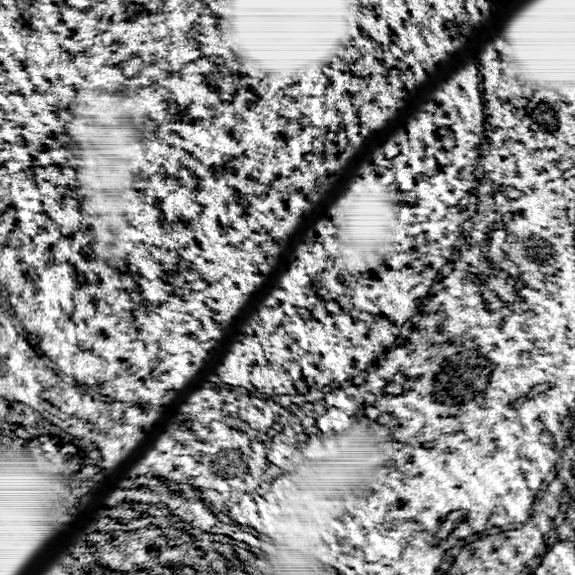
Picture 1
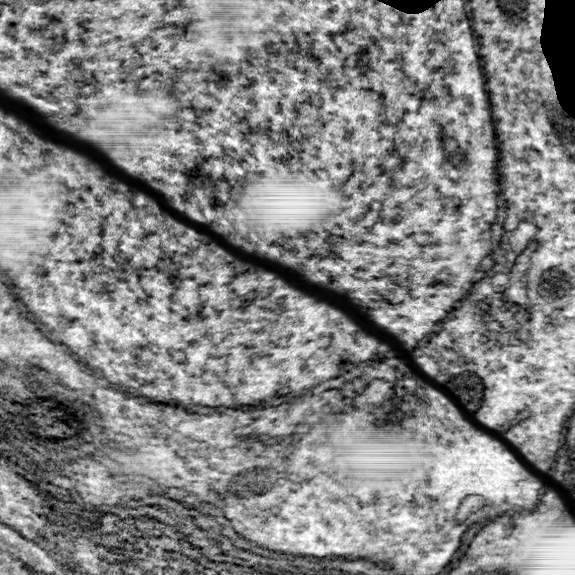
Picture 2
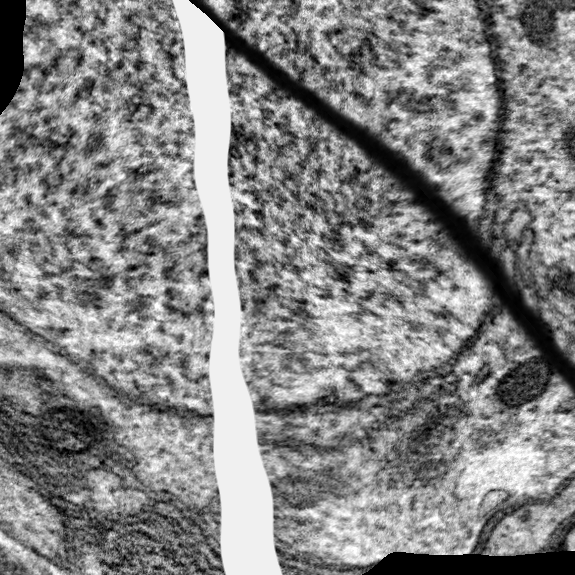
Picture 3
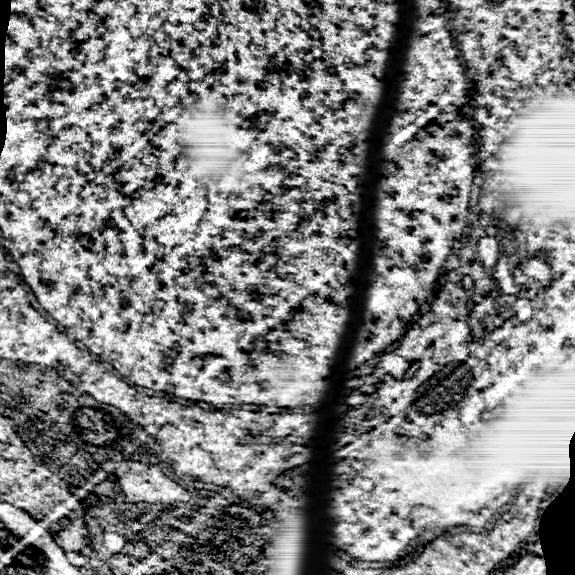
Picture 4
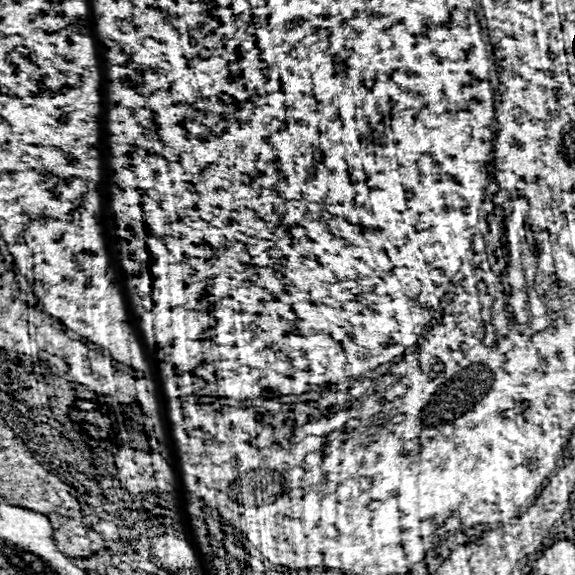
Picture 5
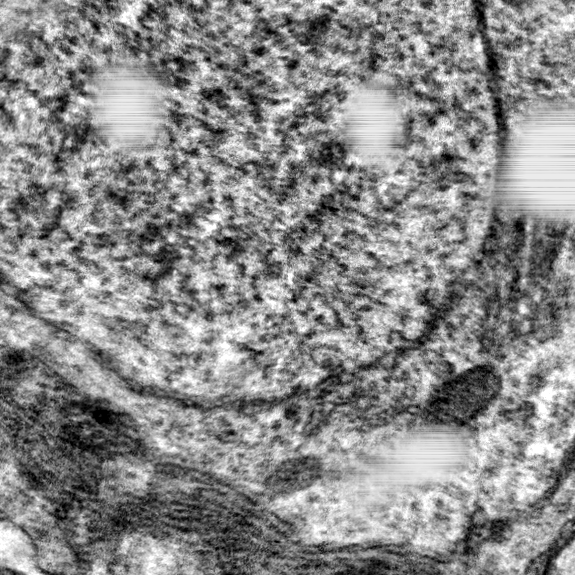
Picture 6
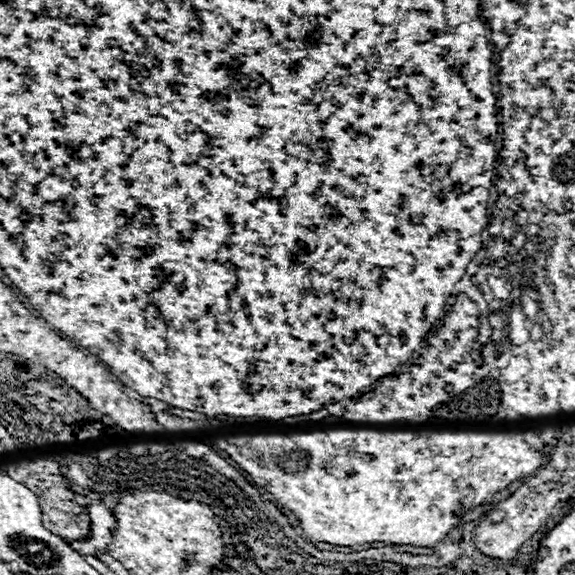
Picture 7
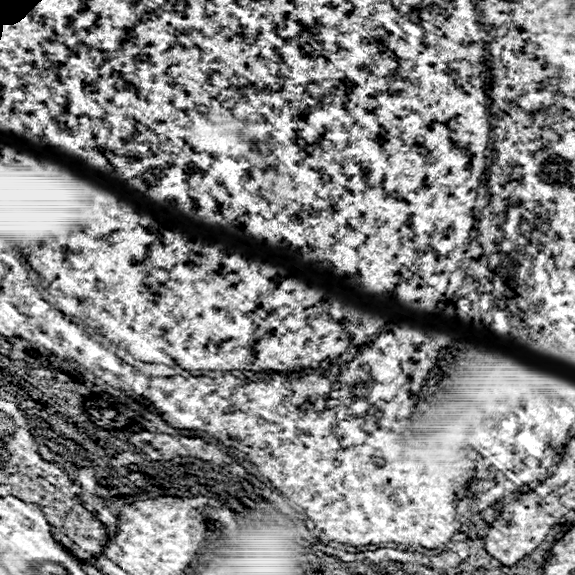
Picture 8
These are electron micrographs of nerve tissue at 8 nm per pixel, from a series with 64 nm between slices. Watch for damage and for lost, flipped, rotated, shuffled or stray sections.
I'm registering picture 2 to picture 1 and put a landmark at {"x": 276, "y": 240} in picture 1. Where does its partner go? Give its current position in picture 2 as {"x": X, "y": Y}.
{"x": 253, "y": 245}

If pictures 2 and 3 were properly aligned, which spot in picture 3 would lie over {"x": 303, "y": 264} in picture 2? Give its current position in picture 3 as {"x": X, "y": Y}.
{"x": 336, "y": 232}

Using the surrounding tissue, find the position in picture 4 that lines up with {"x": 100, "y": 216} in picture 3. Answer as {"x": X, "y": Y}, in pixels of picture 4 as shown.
{"x": 128, "y": 214}

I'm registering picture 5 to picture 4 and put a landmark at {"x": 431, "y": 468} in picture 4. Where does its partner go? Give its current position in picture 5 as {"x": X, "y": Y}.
{"x": 450, "y": 476}

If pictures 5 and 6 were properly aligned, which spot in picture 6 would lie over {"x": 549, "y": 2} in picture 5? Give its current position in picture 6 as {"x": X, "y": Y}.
{"x": 544, "y": 14}

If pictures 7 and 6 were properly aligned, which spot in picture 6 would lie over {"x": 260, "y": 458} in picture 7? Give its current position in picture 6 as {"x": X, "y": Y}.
{"x": 266, "y": 477}

